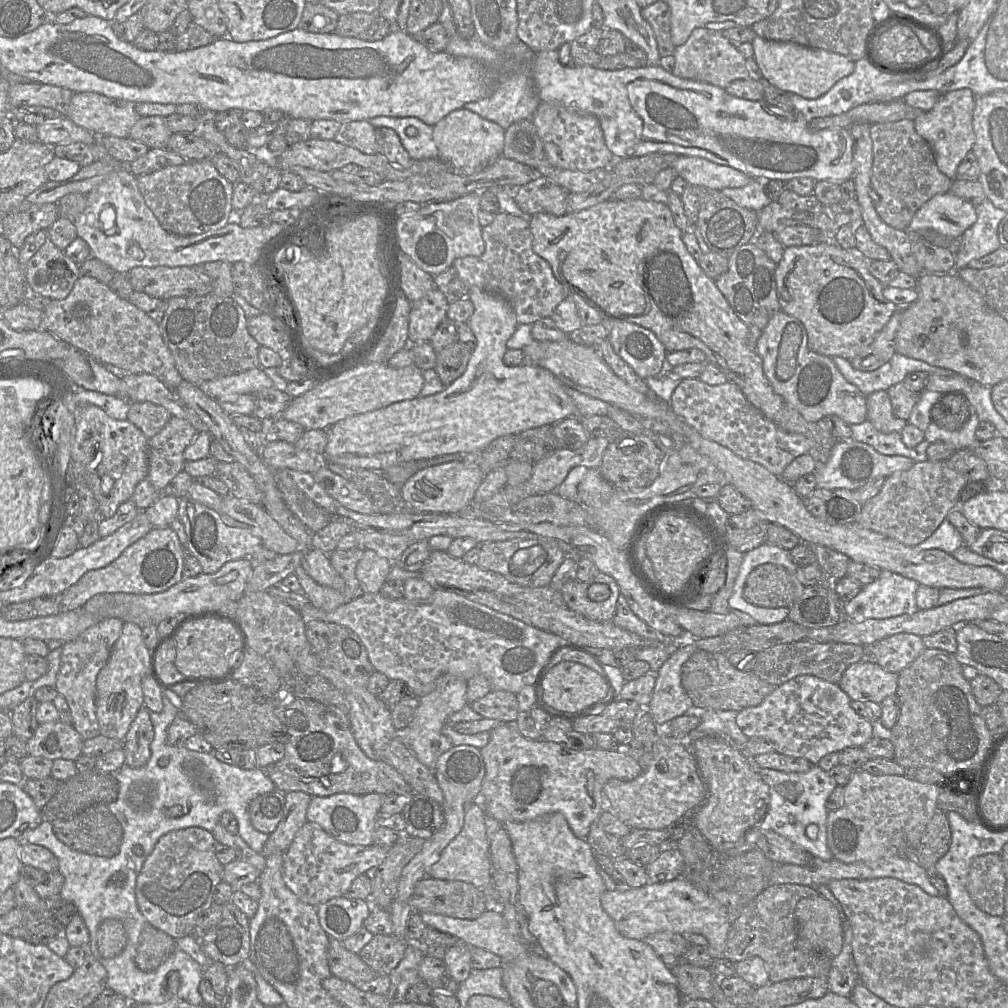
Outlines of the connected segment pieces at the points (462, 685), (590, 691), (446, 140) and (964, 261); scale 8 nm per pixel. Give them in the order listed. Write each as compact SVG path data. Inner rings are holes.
M450 674L443 675L435 690L419 698L419 705L411 723L405 729L397 731L397 737L402 743L421 764L432 771L435 769L439 756L453 746L452 742L442 733L442 729L451 714L470 704L466 699L466 691L466 680Z
M563 661L553 667L542 680L543 709L552 716L565 716L581 710L606 696L602 676L592 668L575 661Z
M460 108L433 126L433 140L443 160L455 173L469 176L492 164L502 156L505 130L477 113Z
M986 199L976 206L977 220L957 240L955 270L965 268L972 260L980 259L1001 247L998 225L1007 212Z

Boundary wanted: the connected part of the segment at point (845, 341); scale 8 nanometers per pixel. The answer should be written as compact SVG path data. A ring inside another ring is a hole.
M834 240L784 248L775 280L781 310L804 325L809 349L828 357L854 358L899 310L883 295L884 285L871 275L869 260L856 247L844 249Z

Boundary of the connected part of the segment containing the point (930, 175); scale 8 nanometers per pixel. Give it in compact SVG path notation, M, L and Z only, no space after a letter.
M913 120L872 124L870 136L873 142L871 187L880 196L875 209L886 224L906 230L917 210L935 195L948 192L953 180L939 170L929 143L917 133Z

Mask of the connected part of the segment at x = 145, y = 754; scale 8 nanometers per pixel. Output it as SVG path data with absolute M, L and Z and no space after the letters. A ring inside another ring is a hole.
M145 705L139 709L124 739L125 764L132 769L145 766L151 756L154 727L149 712Z

